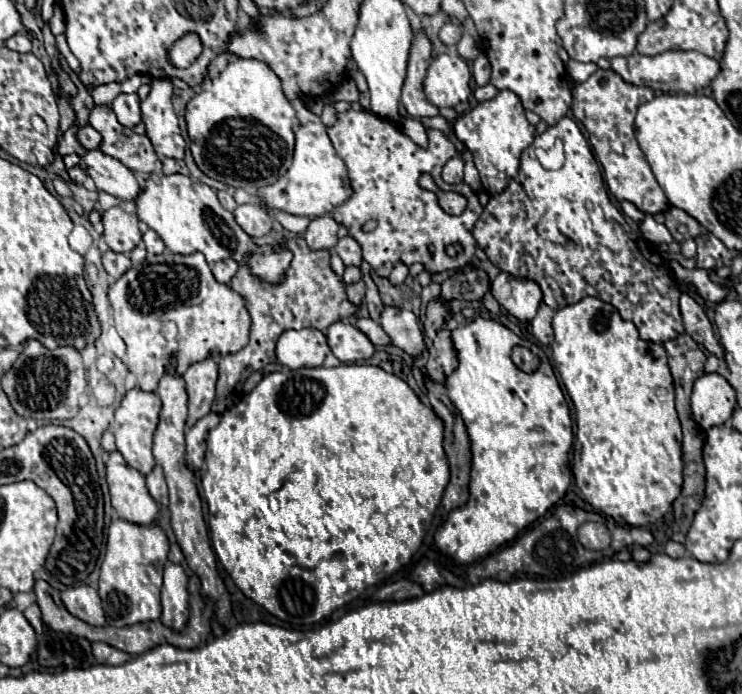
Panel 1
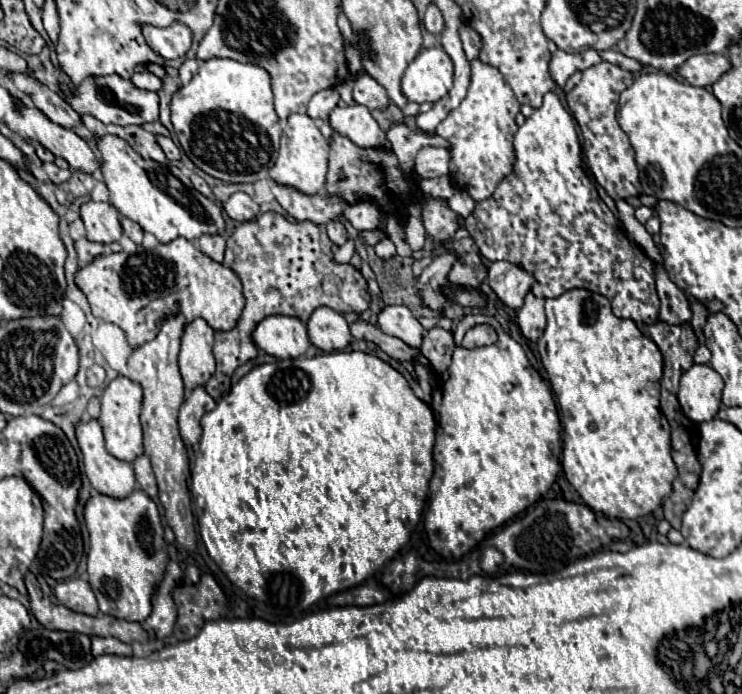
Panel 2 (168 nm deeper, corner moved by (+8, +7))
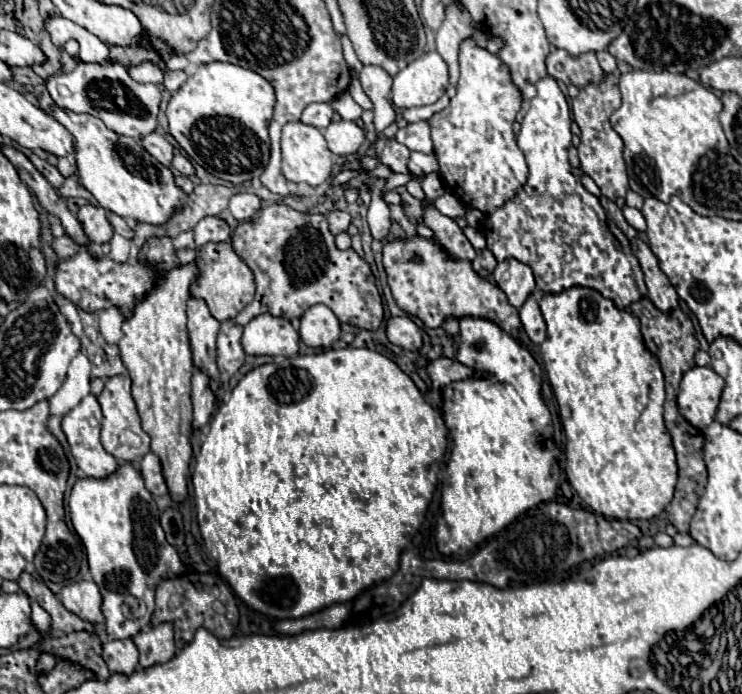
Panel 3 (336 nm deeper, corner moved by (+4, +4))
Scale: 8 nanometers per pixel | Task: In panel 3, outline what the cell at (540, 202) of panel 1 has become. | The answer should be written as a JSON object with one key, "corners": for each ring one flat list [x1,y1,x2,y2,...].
{"corners":[[545,77,537,83,537,95,529,101,517,145,529,167,527,183,495,213,487,215,481,227,487,249,495,259,517,259,527,263,533,269,541,293,563,293,571,287,589,287,611,299,617,309,627,309,647,297,643,271,629,239,607,219,599,199,591,195,583,187,581,177,573,173,569,161,569,105,553,77]]}

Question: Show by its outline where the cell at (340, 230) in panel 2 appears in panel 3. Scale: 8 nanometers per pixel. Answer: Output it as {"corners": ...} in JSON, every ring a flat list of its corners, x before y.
{"corners":[[333,211,333,213,327,215,327,219,329,219,329,227,331,227,331,233,333,235,347,231,347,227,351,223,349,213,345,213,345,211]]}

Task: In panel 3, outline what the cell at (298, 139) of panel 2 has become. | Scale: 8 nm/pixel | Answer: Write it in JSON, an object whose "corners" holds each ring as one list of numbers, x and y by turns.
{"corners":[[301,121,287,123,283,127,283,135,281,135,281,153,283,153,283,175,285,175,285,179,289,179,293,183,307,183,311,187,319,187,331,175,335,157,329,151,327,141,317,127,305,125]]}

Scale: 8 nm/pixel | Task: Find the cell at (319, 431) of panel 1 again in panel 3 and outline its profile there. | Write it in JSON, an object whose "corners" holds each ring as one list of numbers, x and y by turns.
{"corners":[[345,347,345,349,331,349,327,353,315,353,315,355,297,355,293,357,293,363,289,361,289,367,281,367,277,363,269,363,269,365,261,365,261,367,255,367,253,371,249,371,239,383,237,387,233,389,231,393,231,399,227,403,223,403,217,411,217,415,211,419,209,423,209,435,205,439,205,443,201,445,201,453,195,457,195,465,191,474,191,483,194,489,193,502,195,504,195,510,197,515,197,521,201,535,203,535,203,541,205,548,211,557,215,557,218,563,219,573,227,579,229,585,233,589,234,593,247,605,251,605,253,609,257,609,259,613,265,613,273,619,295,619,295,617,303,617,303,615,309,615,311,611,319,611,323,607,329,607,333,603,345,603,345,601,351,601,355,599,361,591,365,591,369,585,381,581,381,579,389,579,397,567,399,567,399,555,401,551,411,543,413,535,417,533,419,525,421,525,421,519,427,511,427,507,433,497,433,492,437,487,437,473,439,473,439,463,443,461,443,455,445,455,445,447,447,447,447,427,445,427,445,421,441,417,439,411,435,411,419,393,419,389,415,387,415,383,411,381,409,375,405,375,391,359,371,351,371,349,353,349,353,347]]}

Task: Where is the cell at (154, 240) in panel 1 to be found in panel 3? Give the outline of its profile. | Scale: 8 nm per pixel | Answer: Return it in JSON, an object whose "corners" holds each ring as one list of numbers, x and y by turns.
{"corners":[[107,213,107,217,109,217,115,233,119,233,119,235,123,235,123,237,127,237,127,239,133,239,133,237,135,237,133,229,127,225,127,221,125,221,123,217,119,217,119,215,115,215,115,213]]}

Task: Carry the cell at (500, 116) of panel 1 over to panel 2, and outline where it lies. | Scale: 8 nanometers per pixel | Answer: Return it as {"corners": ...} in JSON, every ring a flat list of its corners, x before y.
{"corners":[[479,58,471,60,471,84,467,96,455,110,447,114,447,118,437,126,435,134,449,142,449,176,475,202,489,198,497,184,513,170,513,136,517,132,515,116,519,114,519,108,521,104,513,96,513,90,505,82,503,74]]}

